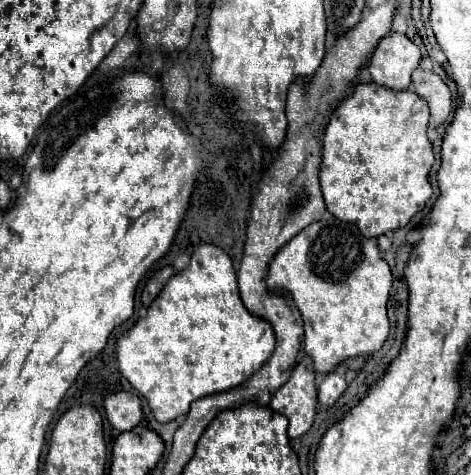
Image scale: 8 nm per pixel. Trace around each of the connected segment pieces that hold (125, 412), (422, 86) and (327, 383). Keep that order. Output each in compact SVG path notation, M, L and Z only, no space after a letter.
M113 392L105 396L105 414L113 428L117 430L131 430L139 424L143 412L141 412L141 400L135 394L129 392Z
M417 68L413 72L413 90L421 94L429 104L431 110L429 126L431 128L441 126L451 114L451 92L447 84L437 74Z
M331 372L331 376L323 376L323 380L319 382L319 406L321 406L321 410L331 408L341 398L345 388L347 388L347 382L345 382L343 374Z

